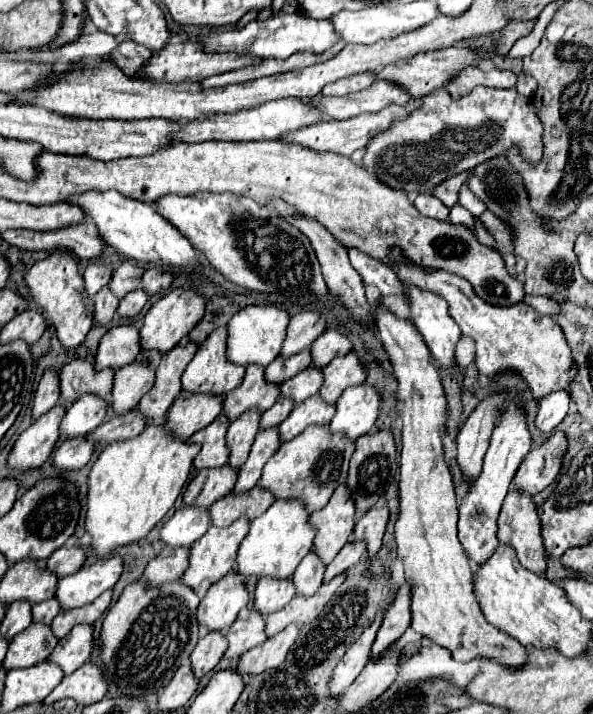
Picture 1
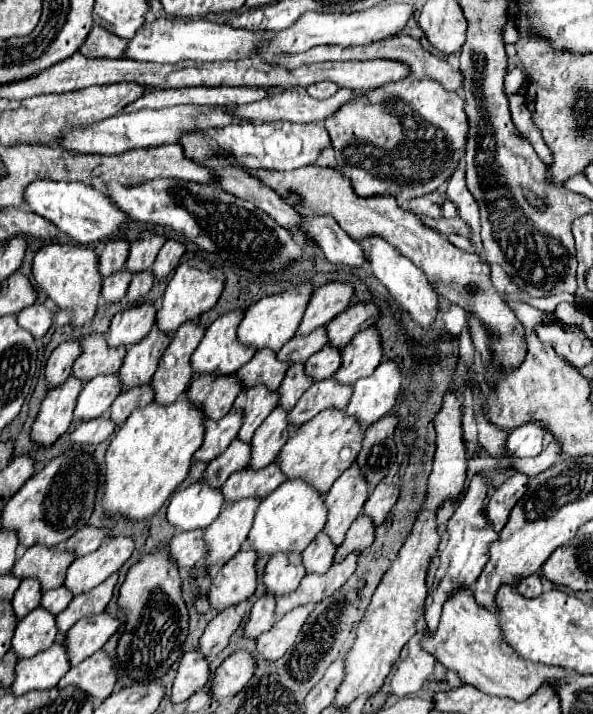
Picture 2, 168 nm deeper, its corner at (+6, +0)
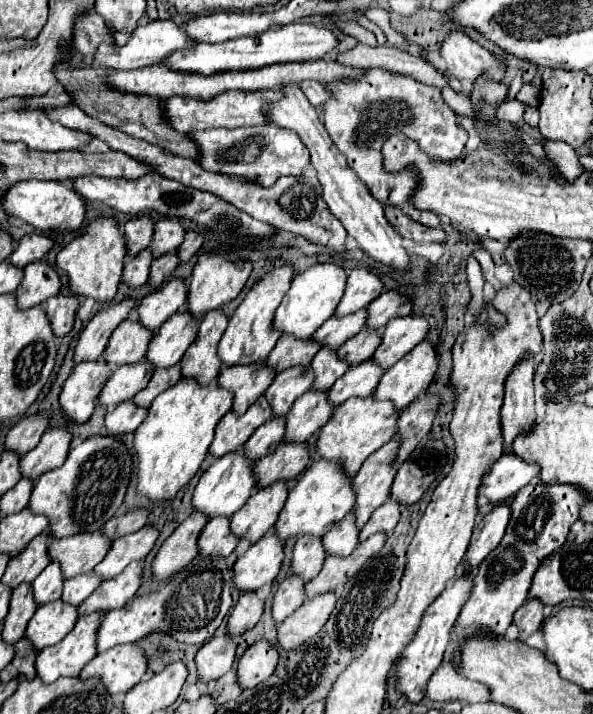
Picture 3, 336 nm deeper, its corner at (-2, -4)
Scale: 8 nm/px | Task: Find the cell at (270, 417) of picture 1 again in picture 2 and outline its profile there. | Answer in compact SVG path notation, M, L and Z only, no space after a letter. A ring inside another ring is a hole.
M295 363L289 367L281 387L279 387L279 407L283 409L293 409L295 403L299 401L299 397L309 389L309 385L313 383L311 377L307 377L305 373L305 365L303 363Z

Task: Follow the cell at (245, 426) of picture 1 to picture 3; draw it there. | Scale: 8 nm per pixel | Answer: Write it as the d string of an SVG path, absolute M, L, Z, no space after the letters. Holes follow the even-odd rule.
M291 367L275 375L273 383L265 391L265 399L271 405L273 417L285 417L297 397L311 389L311 367Z

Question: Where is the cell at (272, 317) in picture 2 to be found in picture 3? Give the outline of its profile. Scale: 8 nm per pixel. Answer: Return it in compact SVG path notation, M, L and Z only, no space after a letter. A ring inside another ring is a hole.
M323 263L323 265L313 265L307 271L299 273L293 277L289 291L285 293L281 305L277 307L271 329L279 331L281 335L293 335L295 339L309 339L335 311L335 305L339 303L339 297L343 293L343 281L347 279L345 269L333 265L333 263Z

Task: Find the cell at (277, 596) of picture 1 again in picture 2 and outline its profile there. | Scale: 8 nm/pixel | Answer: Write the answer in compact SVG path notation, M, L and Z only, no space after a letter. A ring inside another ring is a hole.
M279 553L279 557L271 557L271 561L267 563L263 581L269 593L285 595L295 591L303 577L305 569L301 563L301 555L291 553L291 557L287 557L287 553Z

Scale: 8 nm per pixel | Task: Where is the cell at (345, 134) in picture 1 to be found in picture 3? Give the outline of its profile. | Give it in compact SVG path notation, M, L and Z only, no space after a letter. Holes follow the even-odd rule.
M277 125L259 127L239 127L239 129L203 129L191 133L191 139L199 145L203 155L201 167L213 173L225 175L245 175L257 179L263 187L275 185L283 175L301 175L309 165L309 149L299 141L297 133L289 129L279 129Z

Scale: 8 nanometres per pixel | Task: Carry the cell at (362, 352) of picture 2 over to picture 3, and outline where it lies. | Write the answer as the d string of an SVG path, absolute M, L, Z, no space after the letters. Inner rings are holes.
M397 317L391 319L383 333L381 345L373 353L371 361L381 369L391 369L405 353L409 353L427 335L427 321L423 317Z

